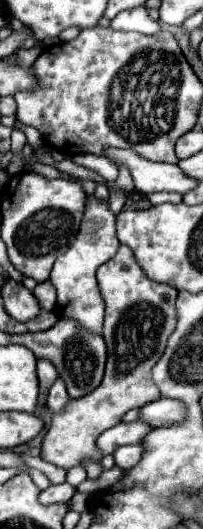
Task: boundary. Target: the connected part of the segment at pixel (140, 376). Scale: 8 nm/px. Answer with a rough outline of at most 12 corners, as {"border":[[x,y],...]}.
{"border":[[129,248],[97,270],[107,368],[55,412],[41,458],[101,462],[97,438],[161,398],[151,368],[177,290]]}

